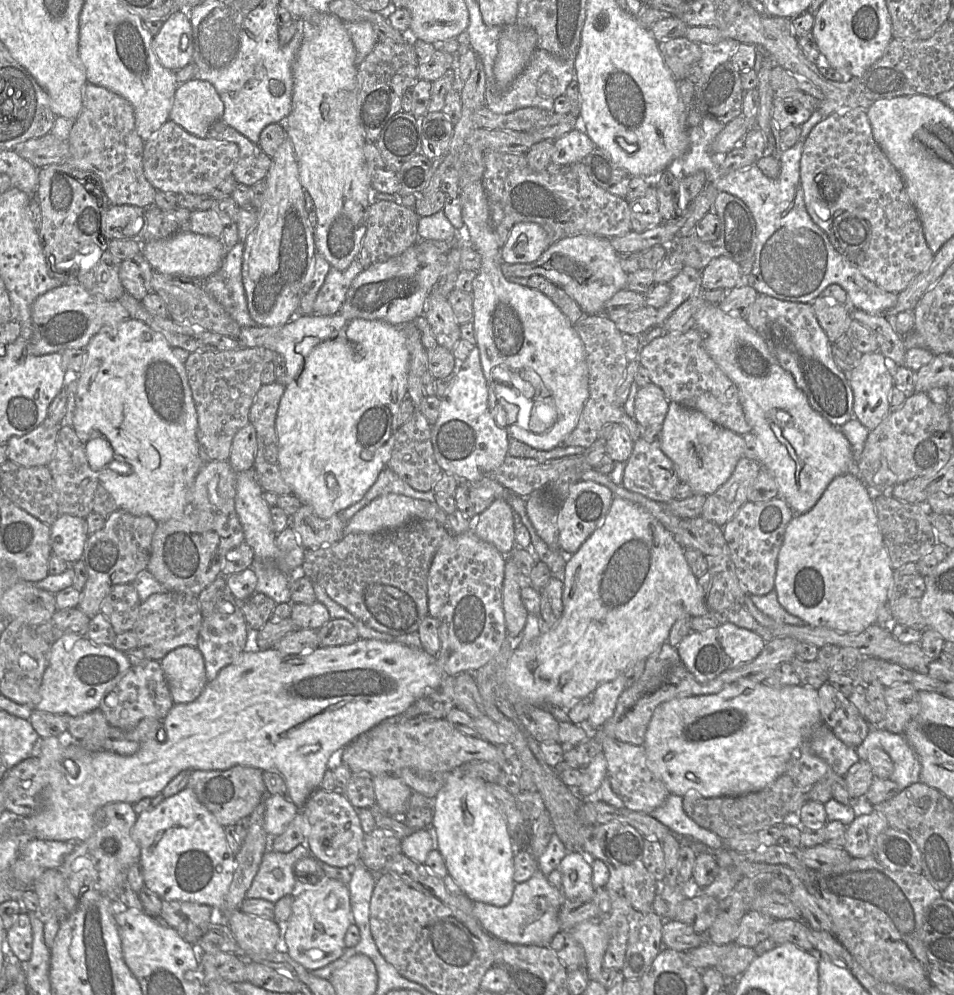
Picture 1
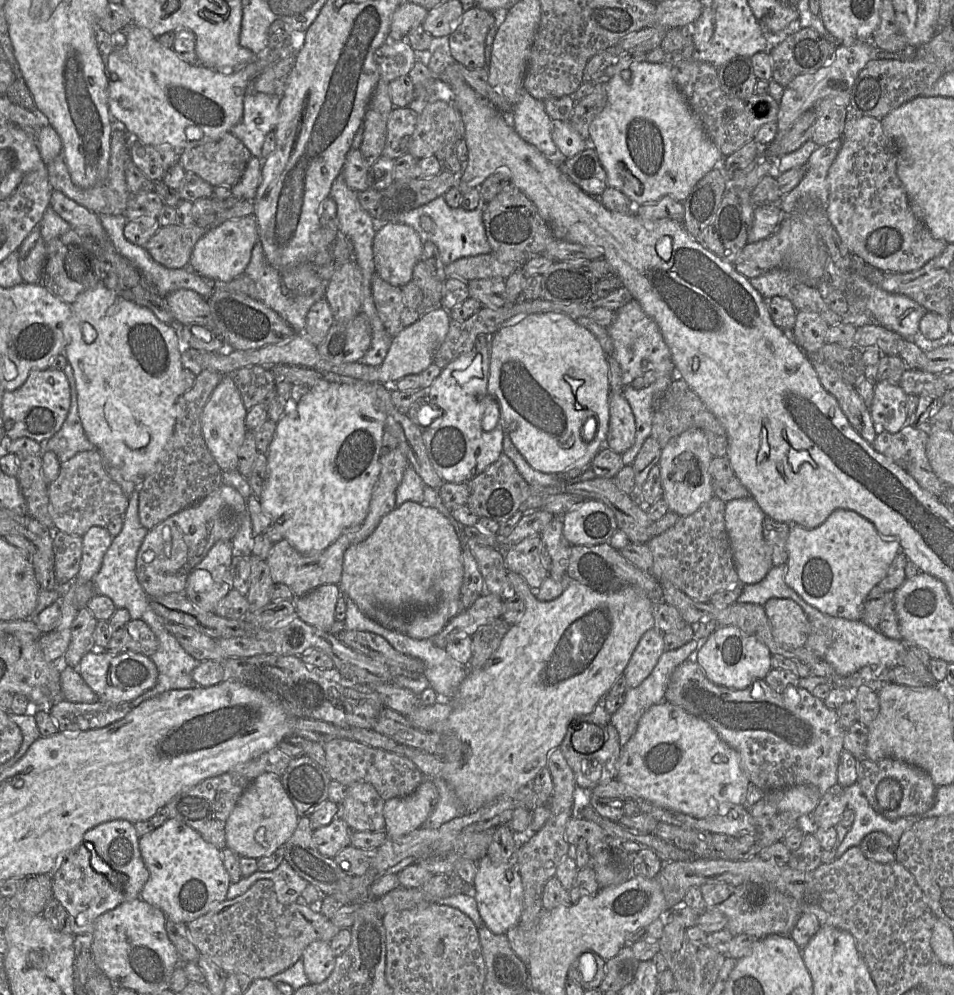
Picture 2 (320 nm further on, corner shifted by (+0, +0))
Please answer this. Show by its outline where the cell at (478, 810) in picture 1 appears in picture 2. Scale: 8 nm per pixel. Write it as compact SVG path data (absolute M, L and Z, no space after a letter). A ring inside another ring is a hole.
M514 853L508 863L495 865L488 855L477 862L472 885L477 909L484 925L494 934L505 934L519 924L523 912L523 885Z

